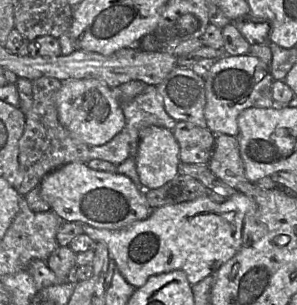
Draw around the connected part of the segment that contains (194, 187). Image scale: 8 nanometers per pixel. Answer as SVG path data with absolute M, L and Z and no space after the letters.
M178 174L165 185L156 189L150 189L145 196L149 205L156 209L209 196L209 190L197 178Z

